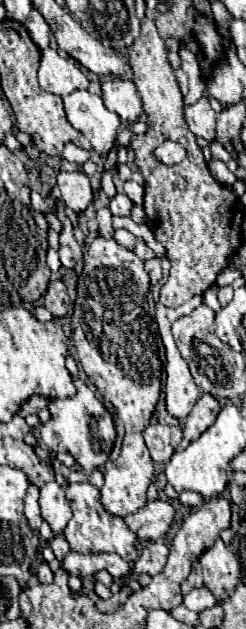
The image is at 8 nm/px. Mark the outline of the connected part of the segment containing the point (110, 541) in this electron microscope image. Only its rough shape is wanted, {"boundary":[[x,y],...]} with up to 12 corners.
{"boundary":[[71,483],[63,535],[79,553],[137,559],[137,537],[101,509],[99,489]]}

